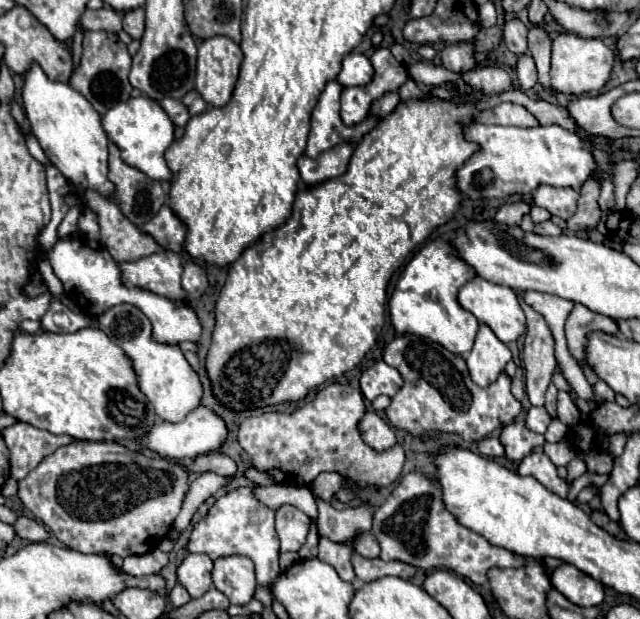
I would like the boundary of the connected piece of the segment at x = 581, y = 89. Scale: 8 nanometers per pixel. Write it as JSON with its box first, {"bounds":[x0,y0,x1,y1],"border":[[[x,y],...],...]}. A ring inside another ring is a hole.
{"bounds":[550,34,616,94],"border":[[[560,34],[552,40],[552,62],[550,62],[550,86],[562,94],[588,94],[598,92],[608,82],[616,54],[602,40],[584,40],[574,34]]]}

